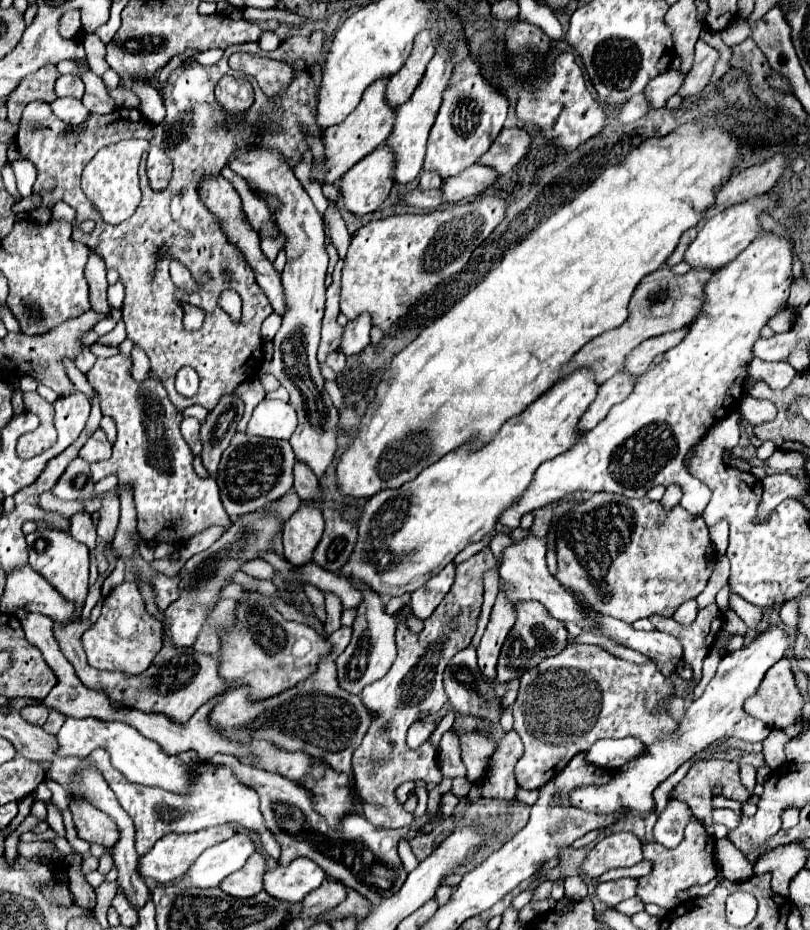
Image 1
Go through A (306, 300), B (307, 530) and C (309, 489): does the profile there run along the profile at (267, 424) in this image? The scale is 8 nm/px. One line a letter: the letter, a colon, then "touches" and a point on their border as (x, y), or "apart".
A: touches (295, 416)
B: apart
C: apart

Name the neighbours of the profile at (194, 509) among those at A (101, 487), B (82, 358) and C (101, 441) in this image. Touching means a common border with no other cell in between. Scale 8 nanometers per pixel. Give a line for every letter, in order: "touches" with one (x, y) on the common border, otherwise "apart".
A: touches (109, 475)
B: touches (92, 366)
C: touches (104, 459)

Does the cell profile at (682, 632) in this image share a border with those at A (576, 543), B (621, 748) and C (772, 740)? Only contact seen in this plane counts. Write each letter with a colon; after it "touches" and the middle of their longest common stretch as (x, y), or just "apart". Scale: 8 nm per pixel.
A: touches (660, 615)
B: apart
C: apart

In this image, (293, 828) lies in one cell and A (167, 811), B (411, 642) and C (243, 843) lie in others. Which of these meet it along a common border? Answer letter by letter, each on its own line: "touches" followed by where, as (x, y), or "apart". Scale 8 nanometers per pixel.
A: touches (259, 803)
B: touches (383, 827)
C: apart

